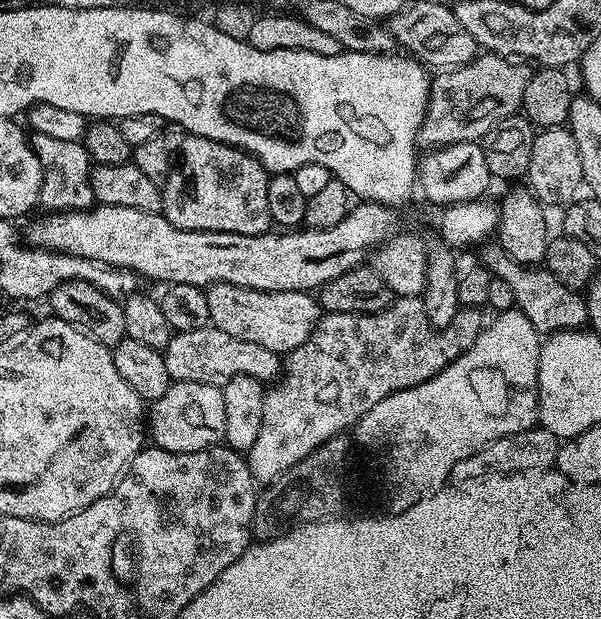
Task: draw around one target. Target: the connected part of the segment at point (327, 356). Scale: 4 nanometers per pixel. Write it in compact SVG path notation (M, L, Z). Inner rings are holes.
M395 297L389 307L385 307L376 313L323 313L319 322L315 325L315 330L309 335L309 339L305 339L305 343L301 343L291 353L286 354L285 368L282 370L281 376L264 392L261 431L257 431L257 439L254 440L253 447L248 449L245 454L246 463L251 469L251 474L255 476L256 482L266 483L275 480L276 477L281 477L284 471L297 463L301 463L301 459L309 456L318 445L324 445L330 437L340 436L358 425L359 420L366 413L373 411L373 407L377 407L377 403L381 403L381 399L385 399L397 391L405 391L409 387L417 387L417 383L425 383L429 379L433 379L433 375L437 375L450 361L454 361L456 357L461 356L464 349L474 341L481 328L479 315L475 311L461 311L451 323L438 330L429 323L429 319L425 315L425 307L419 297Z

